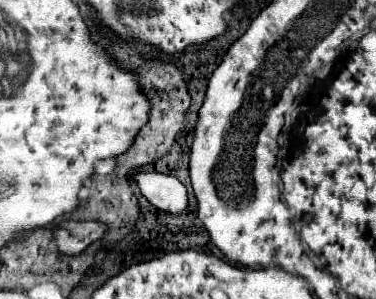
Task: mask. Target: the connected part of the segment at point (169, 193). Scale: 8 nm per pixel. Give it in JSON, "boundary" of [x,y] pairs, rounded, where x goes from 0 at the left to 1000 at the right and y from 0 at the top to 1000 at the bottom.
{"boundary":[[[370,579],[359,585],[359,605],[375,632],[375,645],[428,706],[476,719],[503,686],[497,625],[460,585],[434,579]]]}

